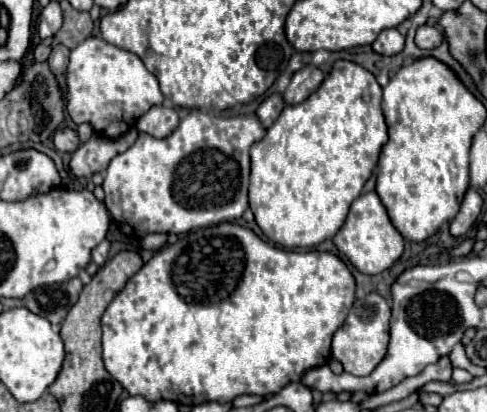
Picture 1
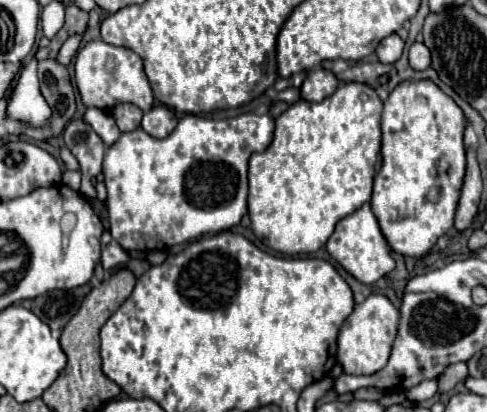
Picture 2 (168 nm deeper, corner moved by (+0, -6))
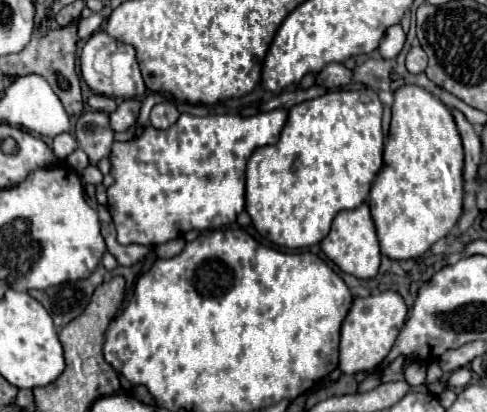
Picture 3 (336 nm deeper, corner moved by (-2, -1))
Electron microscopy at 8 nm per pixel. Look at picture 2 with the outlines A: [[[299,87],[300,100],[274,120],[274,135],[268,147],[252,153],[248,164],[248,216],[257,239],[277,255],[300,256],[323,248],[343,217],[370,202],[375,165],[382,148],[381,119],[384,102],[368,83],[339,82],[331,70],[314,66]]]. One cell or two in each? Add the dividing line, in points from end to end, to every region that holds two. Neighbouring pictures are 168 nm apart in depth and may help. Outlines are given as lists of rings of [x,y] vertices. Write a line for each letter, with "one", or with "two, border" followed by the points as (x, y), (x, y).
A: two, border (340, 83), (330, 94), (319, 101), (300, 100)

